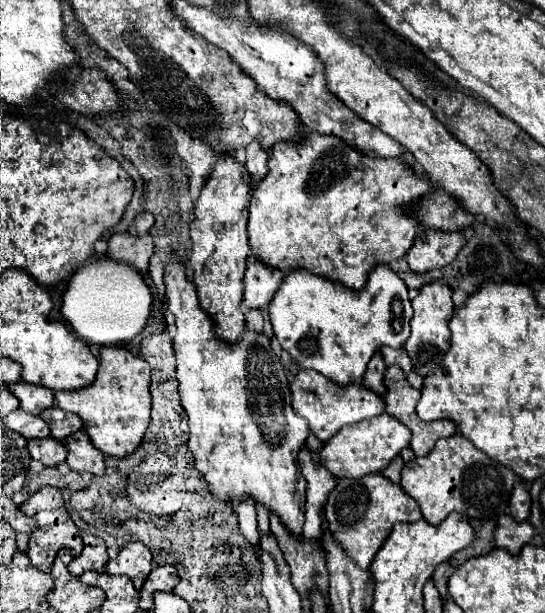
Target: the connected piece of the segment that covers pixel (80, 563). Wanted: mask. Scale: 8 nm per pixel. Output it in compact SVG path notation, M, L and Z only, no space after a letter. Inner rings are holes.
M82 534L84 540L84 550L80 556L76 556L70 564L68 564L68 572L72 572L74 576L80 576L86 570L104 570L106 562L108 562L108 552L106 552L106 544L102 538L92 536L92 534Z

